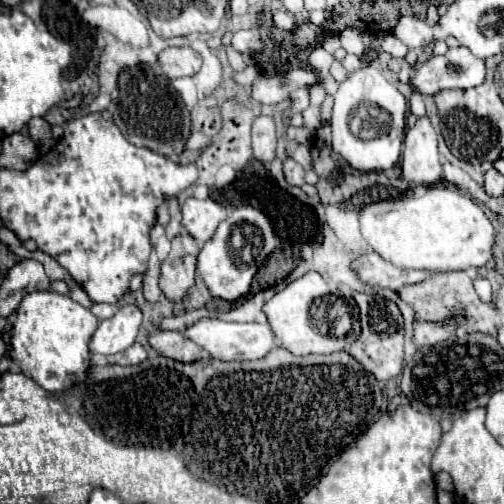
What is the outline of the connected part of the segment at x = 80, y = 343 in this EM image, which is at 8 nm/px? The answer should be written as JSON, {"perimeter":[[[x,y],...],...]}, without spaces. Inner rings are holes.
{"perimeter":[[[54,290],[30,292],[16,310],[16,322],[12,328],[12,358],[18,360],[22,372],[40,384],[48,392],[64,392],[88,378],[92,368],[92,352],[88,348],[92,334],[98,328],[98,318],[74,302],[70,296],[62,296]]]}

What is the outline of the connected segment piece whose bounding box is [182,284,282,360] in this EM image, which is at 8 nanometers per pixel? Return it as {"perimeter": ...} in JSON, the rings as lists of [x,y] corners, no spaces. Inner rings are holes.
{"perimeter":[[[282,284],[246,298],[246,308],[248,308],[248,312],[252,312],[252,318],[248,318],[248,322],[224,322],[224,320],[206,318],[206,320],[198,320],[194,326],[186,328],[182,334],[188,336],[190,340],[194,340],[198,346],[202,346],[210,356],[214,356],[218,360],[258,360],[258,358],[264,358],[272,348],[278,346],[278,340],[276,340],[272,328],[268,326],[262,308],[280,290],[280,286]]]}

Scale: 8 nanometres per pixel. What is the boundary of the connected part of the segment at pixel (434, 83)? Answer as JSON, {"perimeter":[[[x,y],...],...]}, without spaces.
{"perimeter":[[[448,48],[444,56],[432,56],[416,70],[412,86],[420,94],[436,94],[444,88],[474,88],[486,78],[484,60],[476,58],[468,48]]]}

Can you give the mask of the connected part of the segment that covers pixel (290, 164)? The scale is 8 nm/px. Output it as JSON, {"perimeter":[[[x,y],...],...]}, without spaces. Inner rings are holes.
{"perimeter":[[[292,158],[284,160],[284,176],[286,176],[286,182],[292,184],[292,186],[302,186],[304,184],[304,168]]]}

